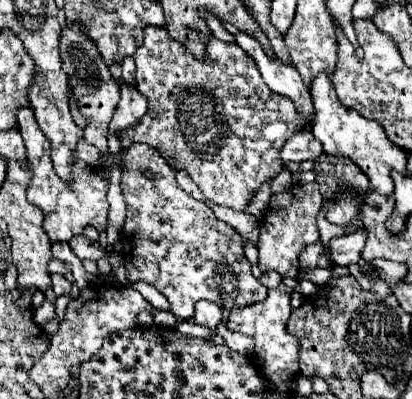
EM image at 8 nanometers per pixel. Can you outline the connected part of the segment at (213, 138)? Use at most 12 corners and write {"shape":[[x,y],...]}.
{"shape":[[165,28],[133,58],[149,104],[119,140],[245,212],[305,118],[235,42]]}

